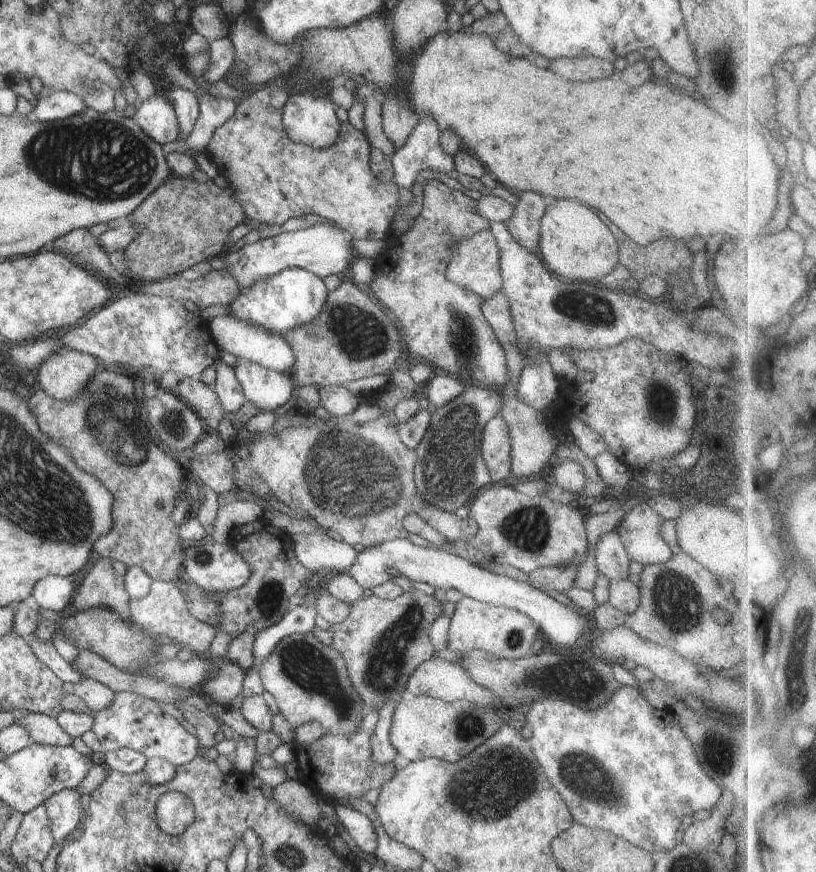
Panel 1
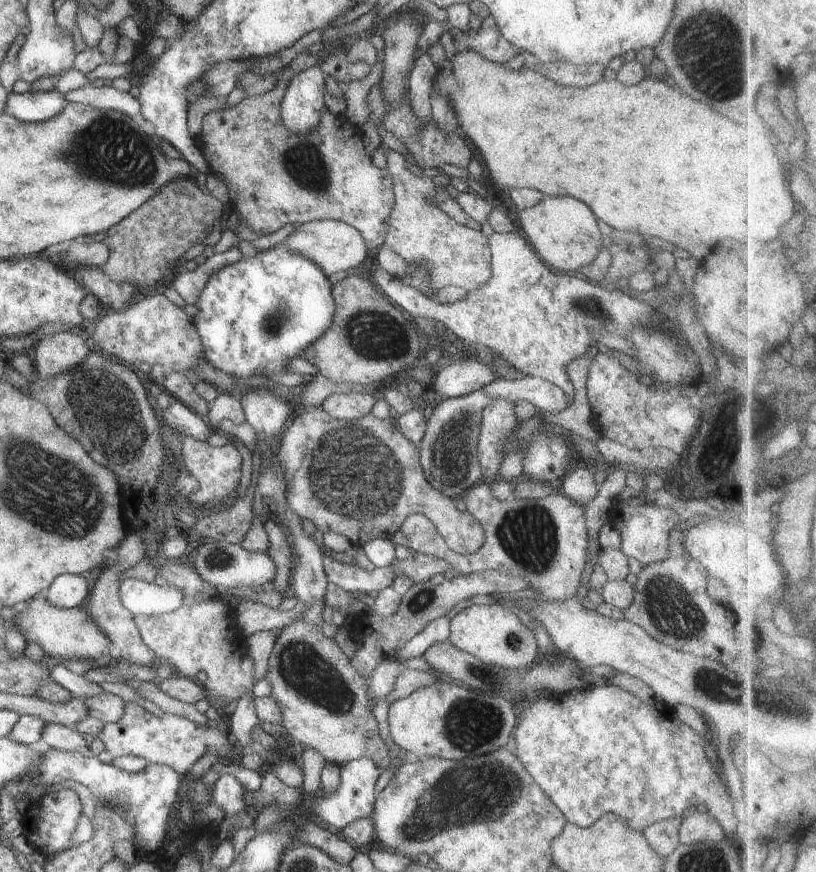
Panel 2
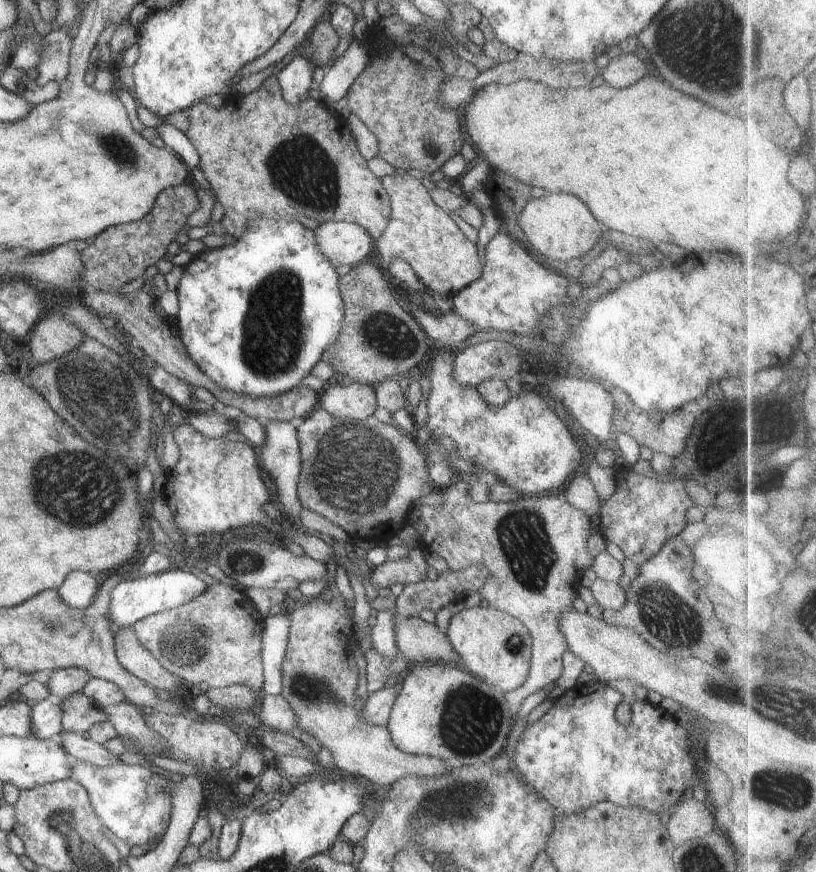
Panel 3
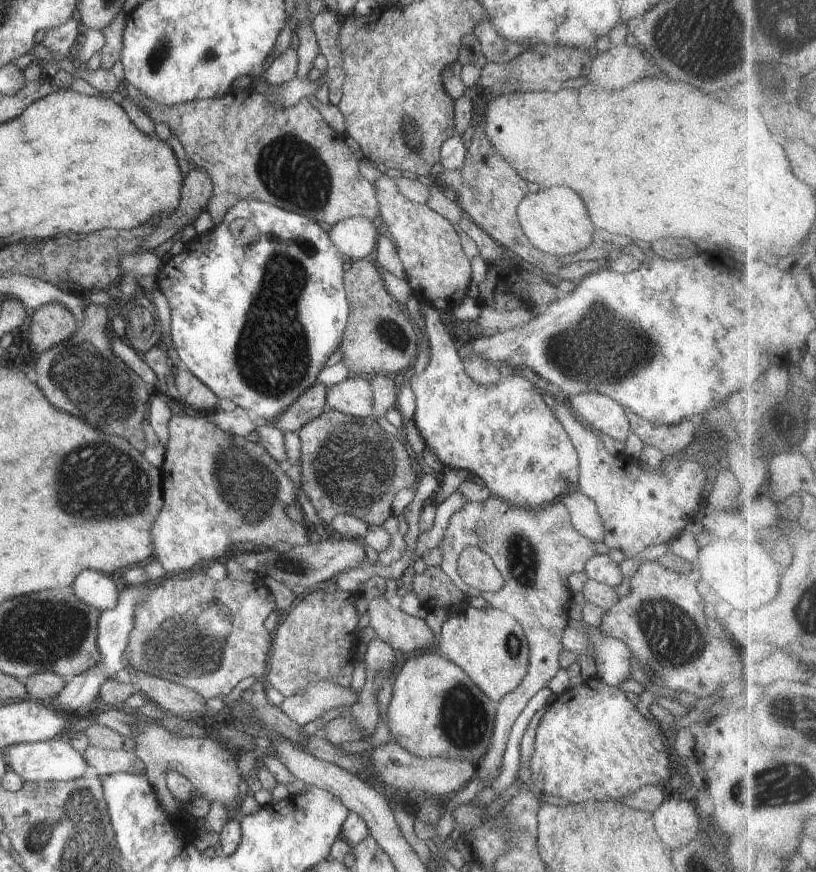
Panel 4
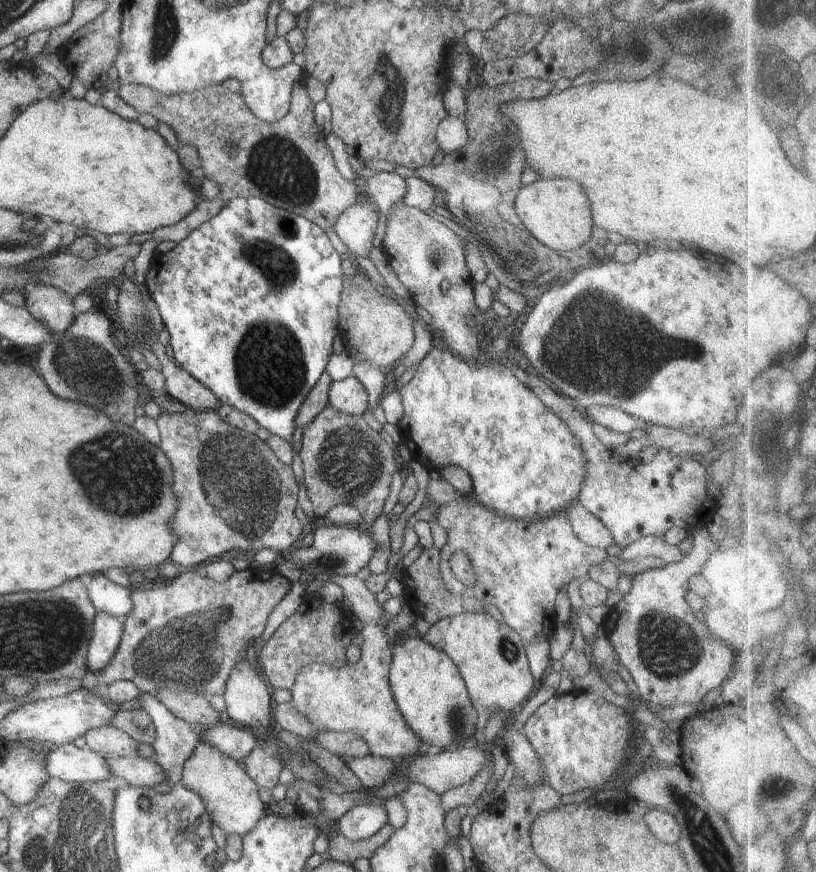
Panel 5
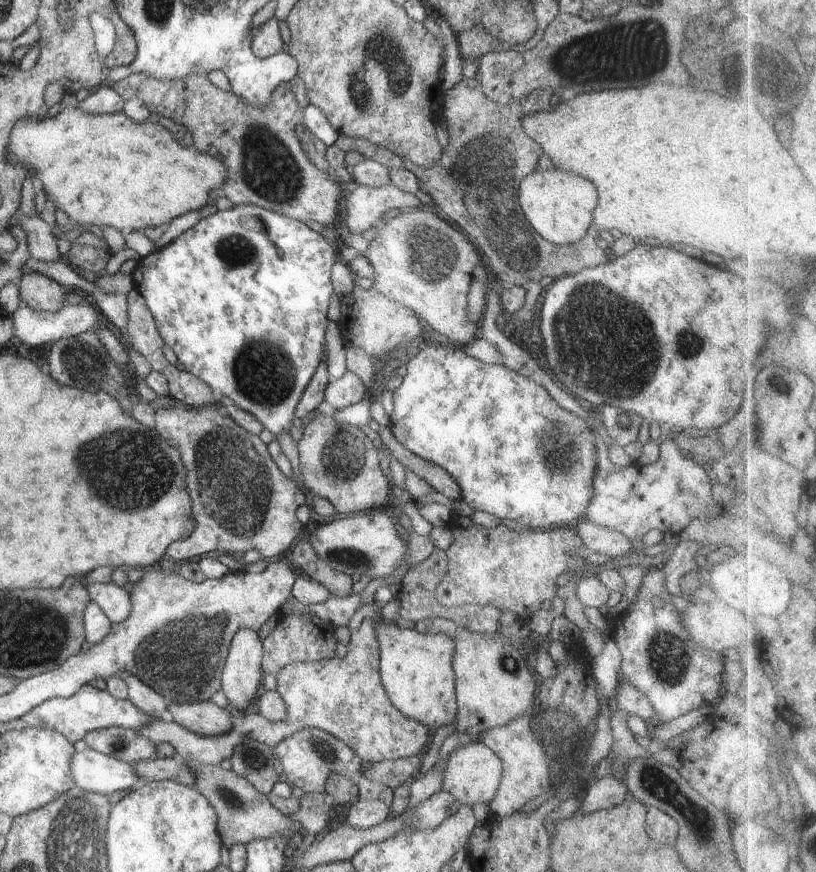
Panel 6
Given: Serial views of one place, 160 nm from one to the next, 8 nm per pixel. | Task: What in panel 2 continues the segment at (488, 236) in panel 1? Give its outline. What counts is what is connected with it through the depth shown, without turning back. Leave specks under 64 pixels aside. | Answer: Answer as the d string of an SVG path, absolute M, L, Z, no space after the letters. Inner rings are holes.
M386 148L386 150L386 168L393 176L395 203L389 216L389 229L382 248L393 250L402 256L406 263L416 263L419 267L424 267L429 272L432 286L435 289L450 285L456 288L464 288L469 293L484 286L492 278L489 237L482 231L482 228L458 224L448 214L432 205L429 198L437 189L432 179L429 176L414 175L410 170L411 164L402 155L390 148Z

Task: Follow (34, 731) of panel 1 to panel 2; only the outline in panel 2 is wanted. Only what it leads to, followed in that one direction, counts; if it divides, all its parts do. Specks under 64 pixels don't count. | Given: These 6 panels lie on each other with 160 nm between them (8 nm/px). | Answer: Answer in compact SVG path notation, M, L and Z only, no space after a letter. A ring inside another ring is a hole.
M46 723L41 738L52 749L80 753L87 757L94 756L92 751L90 753L90 744L84 739L82 733L66 725Z

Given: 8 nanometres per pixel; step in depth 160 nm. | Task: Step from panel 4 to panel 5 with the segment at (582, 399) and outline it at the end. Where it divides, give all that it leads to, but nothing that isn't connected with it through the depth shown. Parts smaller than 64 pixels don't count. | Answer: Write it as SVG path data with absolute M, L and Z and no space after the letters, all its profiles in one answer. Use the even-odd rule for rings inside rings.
M592 405L582 408L582 410L592 420L592 423L597 422L600 426L620 434L630 433L635 428L648 425L643 420L635 419L633 416L614 407Z

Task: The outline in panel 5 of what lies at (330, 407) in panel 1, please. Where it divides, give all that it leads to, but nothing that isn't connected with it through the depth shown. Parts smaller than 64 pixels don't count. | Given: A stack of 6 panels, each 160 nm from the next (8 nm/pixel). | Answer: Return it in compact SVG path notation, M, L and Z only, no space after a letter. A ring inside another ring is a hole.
M354 376L332 381L329 388L329 404L336 410L362 417L369 407L365 386Z

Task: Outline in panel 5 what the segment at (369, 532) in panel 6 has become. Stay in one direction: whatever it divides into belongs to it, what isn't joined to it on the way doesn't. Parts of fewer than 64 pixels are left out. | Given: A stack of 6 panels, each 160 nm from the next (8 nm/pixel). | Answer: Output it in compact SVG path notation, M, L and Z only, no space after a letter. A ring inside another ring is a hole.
M319 522L310 528L314 536L314 542L311 546L301 548L297 552L286 553L281 557L282 560L292 562L292 568L314 575L315 578L334 577L335 575L355 575L360 572L364 566L370 564L370 559L377 549L377 545L370 538L366 527L349 527L332 525Z

